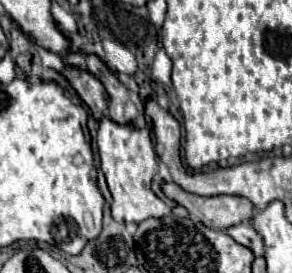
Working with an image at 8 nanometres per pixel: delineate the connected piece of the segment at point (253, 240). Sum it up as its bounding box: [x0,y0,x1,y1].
[227,222,265,256]

